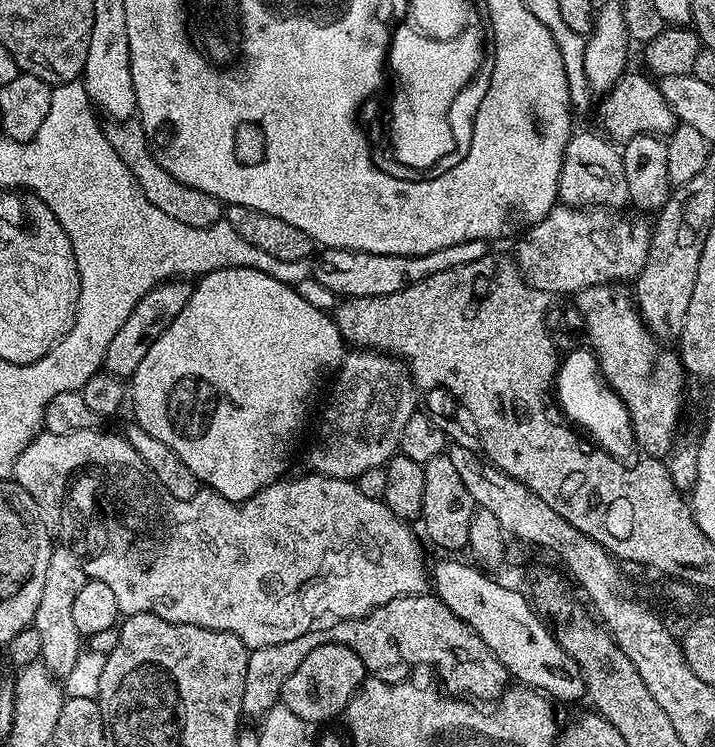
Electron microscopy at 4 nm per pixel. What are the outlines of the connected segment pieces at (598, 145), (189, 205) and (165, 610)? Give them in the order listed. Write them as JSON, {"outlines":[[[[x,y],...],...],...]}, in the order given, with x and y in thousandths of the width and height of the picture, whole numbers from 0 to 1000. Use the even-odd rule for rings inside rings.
{"outlines":[[[[801,175],[789,202],[783,242],[778,250],[785,274],[797,278],[832,276],[836,278],[871,280],[880,272],[876,254],[876,222],[869,199],[838,175]]],[[[179,163],[172,169],[157,170],[162,171],[150,173],[154,195],[159,195],[165,212],[171,212],[171,217],[176,217],[176,222],[182,228],[182,233],[187,233],[199,260],[204,260],[204,265],[210,265],[210,270],[215,270],[215,276],[221,276],[221,281],[227,281],[227,286],[238,286],[238,292],[243,292],[249,297],[260,297],[260,303],[277,303],[278,305],[299,303],[315,293],[316,278],[305,265],[249,244],[218,216],[196,165]]],[[[134,570],[116,573],[115,576],[103,576],[103,581],[70,581],[64,576],[57,577],[49,589],[34,598],[31,608],[25,608],[17,637],[22,647],[39,657],[42,667],[48,667],[53,672],[57,683],[67,688],[84,685],[78,701],[84,705],[85,715],[95,723],[108,723],[112,727],[109,730],[112,750],[117,755],[124,776],[148,779],[148,784],[154,784],[159,801],[165,801],[169,821],[186,825],[194,819],[208,819],[221,827],[232,827],[232,833],[270,835],[294,843],[310,843],[338,854],[341,863],[351,870],[366,865],[380,865],[389,861],[389,854],[400,854],[400,851],[392,851],[392,849],[372,846],[378,841],[378,838],[372,838],[372,833],[378,833],[372,819],[380,811],[380,806],[389,803],[392,798],[397,801],[406,793],[411,795],[411,787],[420,782],[420,774],[431,774],[436,768],[453,766],[453,763],[448,763],[450,750],[462,747],[462,736],[464,736],[464,744],[476,744],[476,739],[484,736],[487,766],[495,766],[495,776],[492,776],[495,809],[464,814],[470,819],[470,822],[464,822],[464,833],[499,830],[512,822],[517,822],[529,811],[540,811],[540,806],[545,806],[551,801],[586,798],[600,786],[601,766],[596,755],[593,760],[593,739],[587,735],[580,715],[571,708],[575,705],[566,697],[554,692],[537,676],[536,669],[512,667],[512,661],[506,661],[506,656],[501,656],[494,644],[429,635],[431,637],[420,637],[415,643],[393,640],[385,648],[368,653],[365,659],[355,661],[347,669],[317,669],[295,656],[283,656],[277,661],[271,661],[271,667],[256,669],[255,667],[243,667],[243,661],[238,661],[238,656],[232,656],[232,651],[227,651],[227,645],[221,645],[221,640],[215,640],[210,624],[204,624],[204,618],[199,618],[199,608],[193,608],[193,602],[187,602],[187,597],[182,597],[178,582],[161,584],[157,578],[138,578],[137,574],[138,572]]]]}

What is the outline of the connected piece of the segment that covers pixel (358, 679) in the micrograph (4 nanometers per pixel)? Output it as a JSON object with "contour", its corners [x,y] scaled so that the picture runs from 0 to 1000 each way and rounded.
{"contour":[[[457,862],[445,865],[445,870],[434,870],[428,881],[417,890],[417,897],[400,908],[392,921],[392,934],[406,950],[406,956],[417,956],[427,971],[448,969],[452,964],[464,964],[487,946],[492,930],[503,922],[512,909],[512,896],[506,881],[490,870],[490,865]]]}

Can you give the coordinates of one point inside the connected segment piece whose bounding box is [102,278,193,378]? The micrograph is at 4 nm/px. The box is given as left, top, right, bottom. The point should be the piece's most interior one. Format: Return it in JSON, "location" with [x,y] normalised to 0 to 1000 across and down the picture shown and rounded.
{"location":[228,406]}

